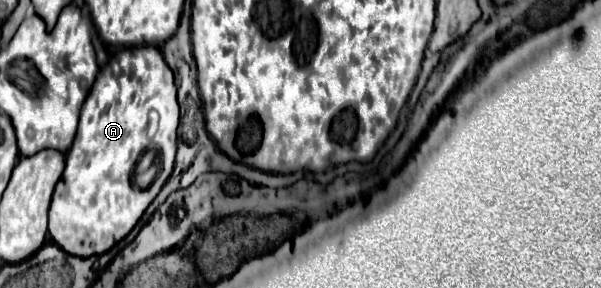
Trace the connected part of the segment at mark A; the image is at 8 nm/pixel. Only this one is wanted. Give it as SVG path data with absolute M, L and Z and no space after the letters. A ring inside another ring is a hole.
M136 46L112 56L100 70L82 106L78 132L66 154L64 174L52 194L48 232L64 252L82 258L102 254L136 226L148 204L172 174L178 118L180 110L174 74L158 48ZM150 110L160 114L158 132L152 140L146 136ZM150 144L156 144L152 148L162 150L162 166L156 180L146 190L140 190L132 184L132 174L138 158Z

